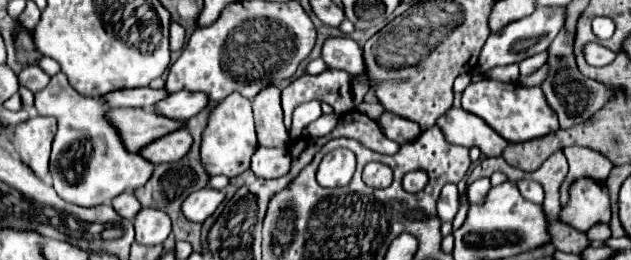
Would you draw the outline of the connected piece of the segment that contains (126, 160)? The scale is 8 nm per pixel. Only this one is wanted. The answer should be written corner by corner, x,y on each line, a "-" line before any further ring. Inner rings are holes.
64,73
50,77
46,89
38,91
34,107
40,115
54,115
58,119
58,131
52,143
50,175
56,193
74,205
102,205
112,201
122,191
134,191
142,187
154,169
152,163
136,153
128,153
118,141
112,125
106,121
108,107
102,99
82,97
70,87

